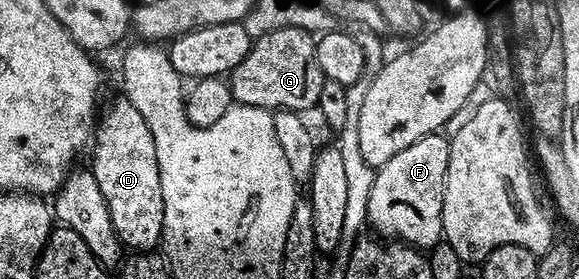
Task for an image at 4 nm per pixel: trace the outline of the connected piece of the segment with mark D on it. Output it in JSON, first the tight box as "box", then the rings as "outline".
{"box":[88,95,164,251],"outline":[[[125,95],[118,98],[101,110],[92,133],[92,149],[94,158],[88,165],[89,172],[96,175],[96,183],[100,183],[100,191],[104,194],[104,203],[108,203],[108,215],[112,215],[112,227],[118,232],[118,239],[130,251],[150,251],[162,240],[164,227],[164,195],[160,191],[160,167],[156,159],[156,143],[152,139],[152,131],[148,131],[148,123],[144,123],[144,115],[132,107]]]}

